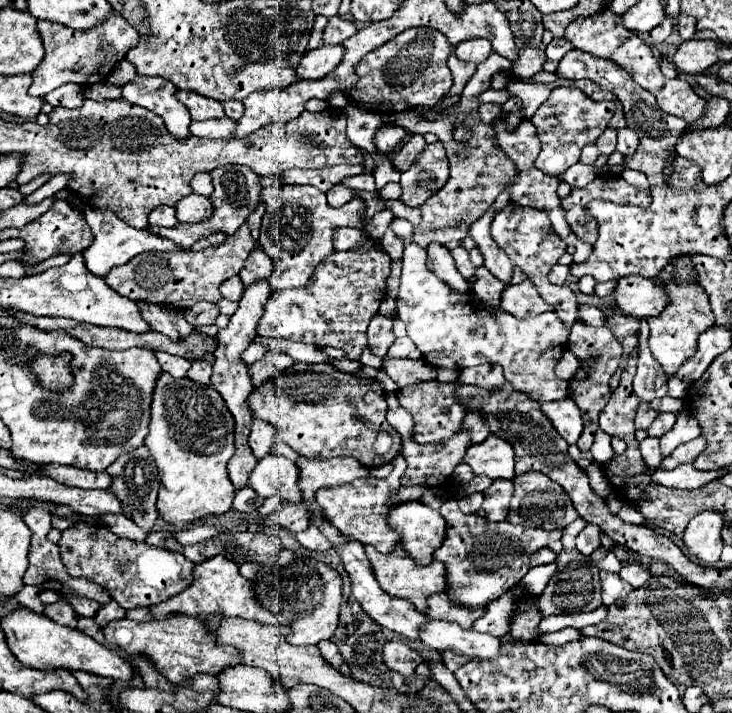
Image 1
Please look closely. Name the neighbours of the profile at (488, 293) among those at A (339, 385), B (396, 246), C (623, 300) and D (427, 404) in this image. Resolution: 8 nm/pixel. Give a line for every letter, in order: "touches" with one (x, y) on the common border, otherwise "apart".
A: apart
B: apart
C: apart
D: apart

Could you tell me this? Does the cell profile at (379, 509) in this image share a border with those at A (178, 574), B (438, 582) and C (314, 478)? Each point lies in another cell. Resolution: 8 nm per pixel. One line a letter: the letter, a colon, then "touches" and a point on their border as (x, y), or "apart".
A: apart
B: touches (379, 550)
C: touches (331, 486)

